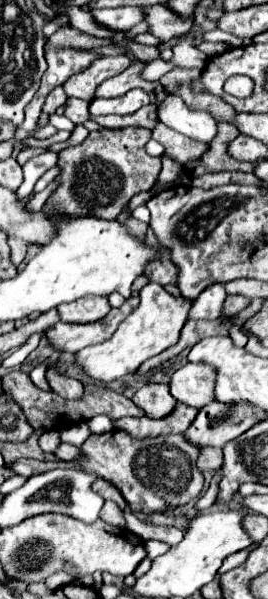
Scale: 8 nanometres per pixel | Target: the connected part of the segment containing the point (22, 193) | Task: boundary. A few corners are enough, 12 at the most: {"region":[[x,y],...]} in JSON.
{"region":[[47,151],[23,166],[24,181],[18,199],[33,192],[36,182],[58,162],[56,152]]}

